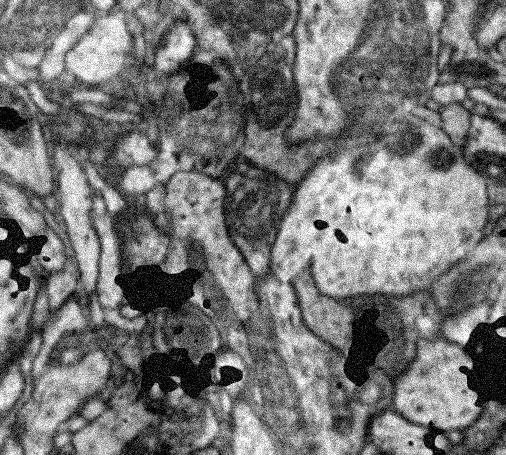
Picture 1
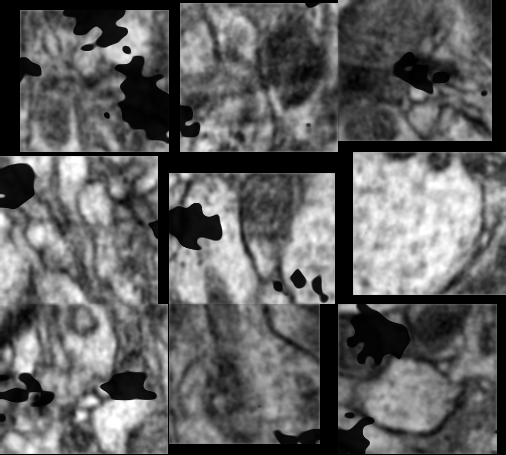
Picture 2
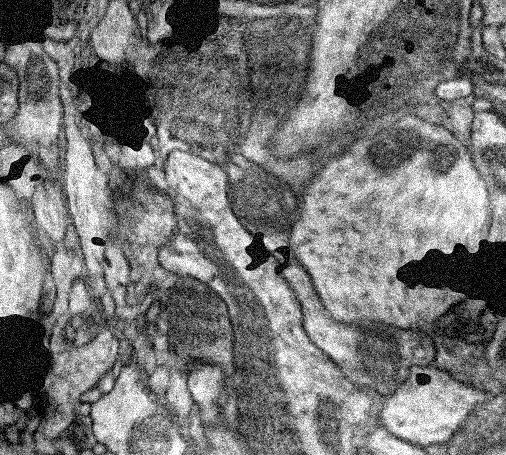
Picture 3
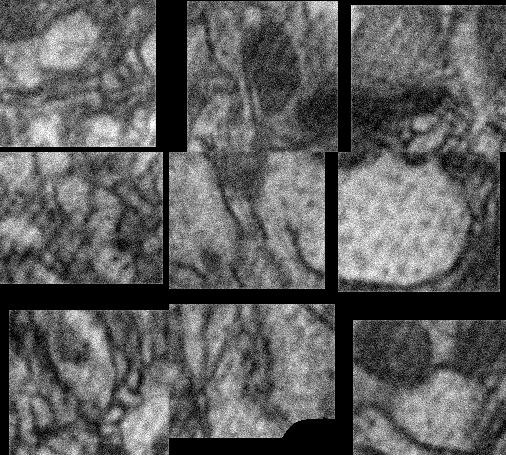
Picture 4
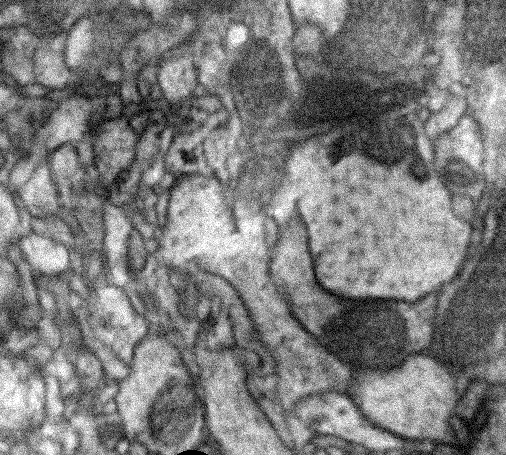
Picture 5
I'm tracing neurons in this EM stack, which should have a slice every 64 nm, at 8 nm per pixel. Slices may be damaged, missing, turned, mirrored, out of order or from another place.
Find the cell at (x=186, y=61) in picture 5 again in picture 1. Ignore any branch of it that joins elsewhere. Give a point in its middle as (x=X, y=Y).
(x=174, y=51)

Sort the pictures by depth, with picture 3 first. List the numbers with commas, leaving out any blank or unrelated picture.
3, 1, 2, 4, 5

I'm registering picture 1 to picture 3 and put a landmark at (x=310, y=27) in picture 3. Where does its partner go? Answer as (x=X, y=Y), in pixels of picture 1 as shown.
(x=288, y=57)

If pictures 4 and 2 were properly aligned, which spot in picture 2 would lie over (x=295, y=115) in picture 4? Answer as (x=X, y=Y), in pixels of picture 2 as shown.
(x=320, y=106)

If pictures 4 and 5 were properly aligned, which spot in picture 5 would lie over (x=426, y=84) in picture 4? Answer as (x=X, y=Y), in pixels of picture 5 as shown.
(x=412, y=72)

